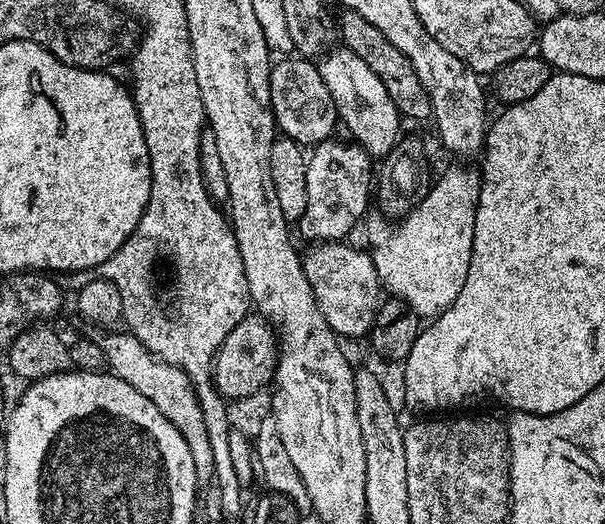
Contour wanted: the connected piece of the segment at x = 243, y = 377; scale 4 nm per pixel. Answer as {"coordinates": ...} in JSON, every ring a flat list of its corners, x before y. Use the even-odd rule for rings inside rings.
{"coordinates":[[260,315,247,316,217,348,212,363,213,381,226,399,249,396,257,390,264,390,272,382,273,372,277,370,278,356,279,338,274,326]]}

